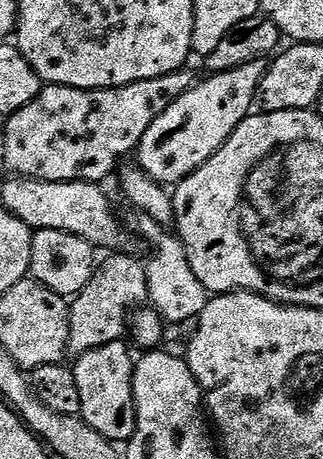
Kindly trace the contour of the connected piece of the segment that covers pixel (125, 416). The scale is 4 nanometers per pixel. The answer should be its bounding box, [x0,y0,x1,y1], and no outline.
[71,340,136,443]

